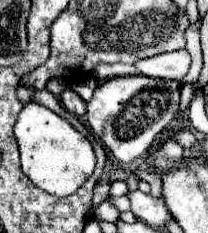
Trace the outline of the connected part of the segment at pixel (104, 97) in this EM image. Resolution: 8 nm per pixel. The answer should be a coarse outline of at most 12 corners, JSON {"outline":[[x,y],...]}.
{"outline":[[105,80],[87,124],[119,162],[149,152],[179,82]]}

